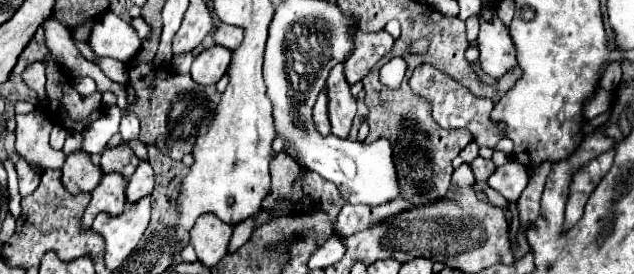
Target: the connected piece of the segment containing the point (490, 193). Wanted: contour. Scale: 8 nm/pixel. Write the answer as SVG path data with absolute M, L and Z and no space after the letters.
M476 182L473 185L473 189L475 191L482 190L489 199L489 203L495 207L499 207L500 209L505 209L507 205L506 199L497 191L489 187L486 183Z

